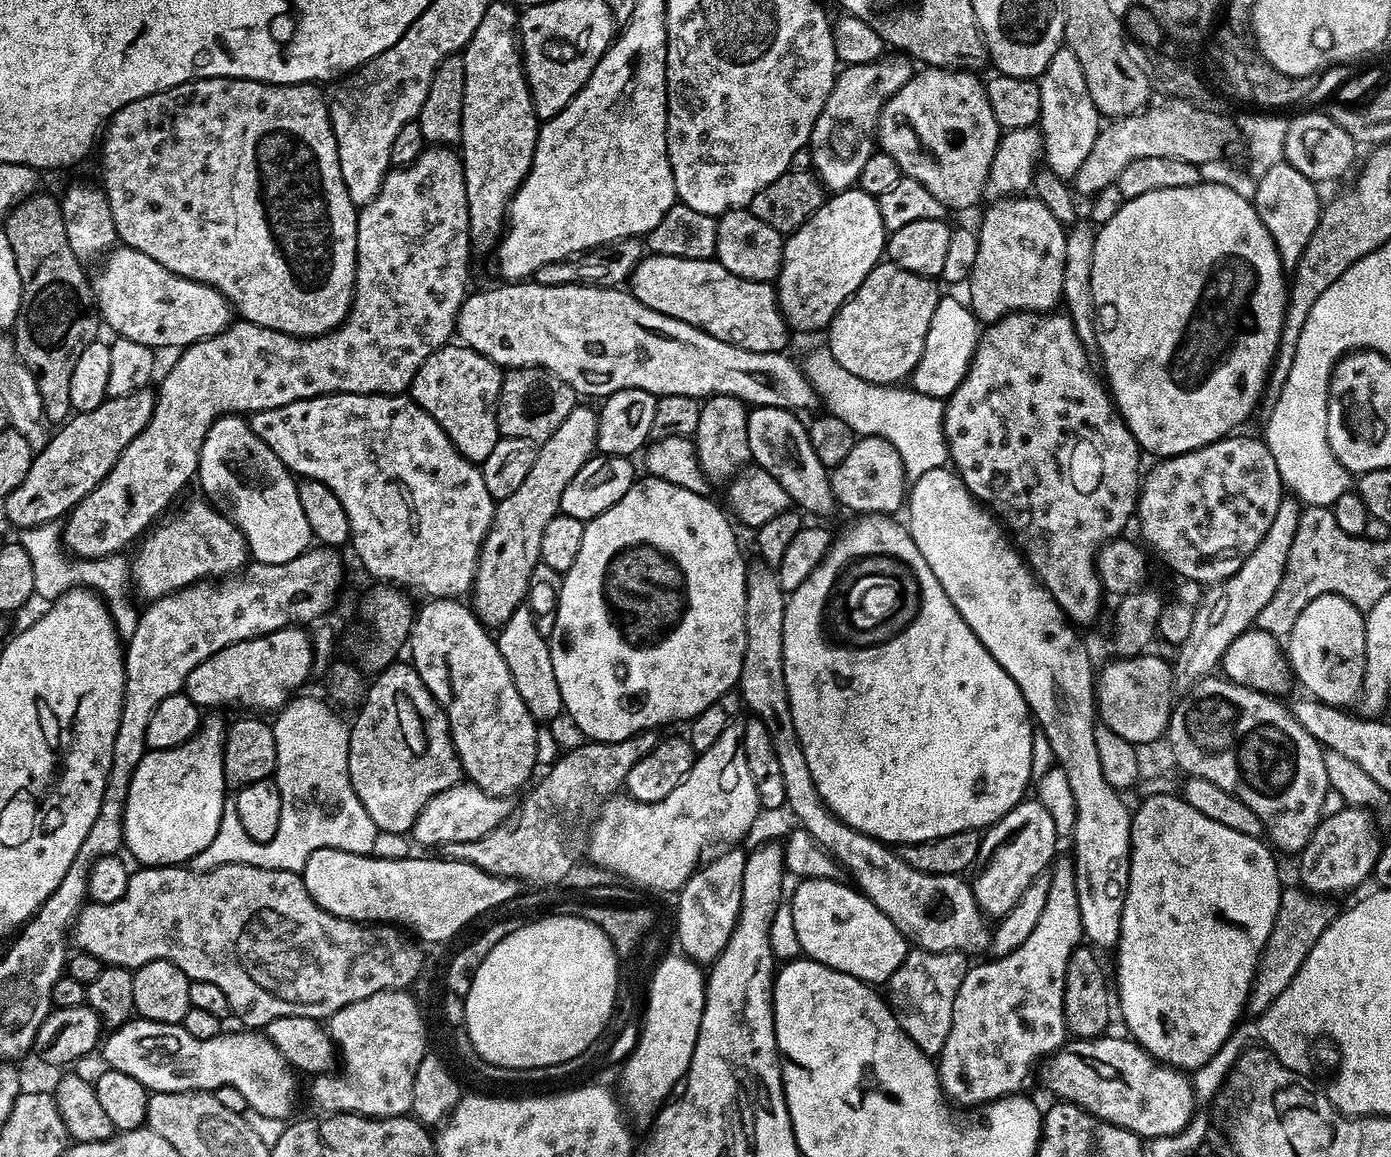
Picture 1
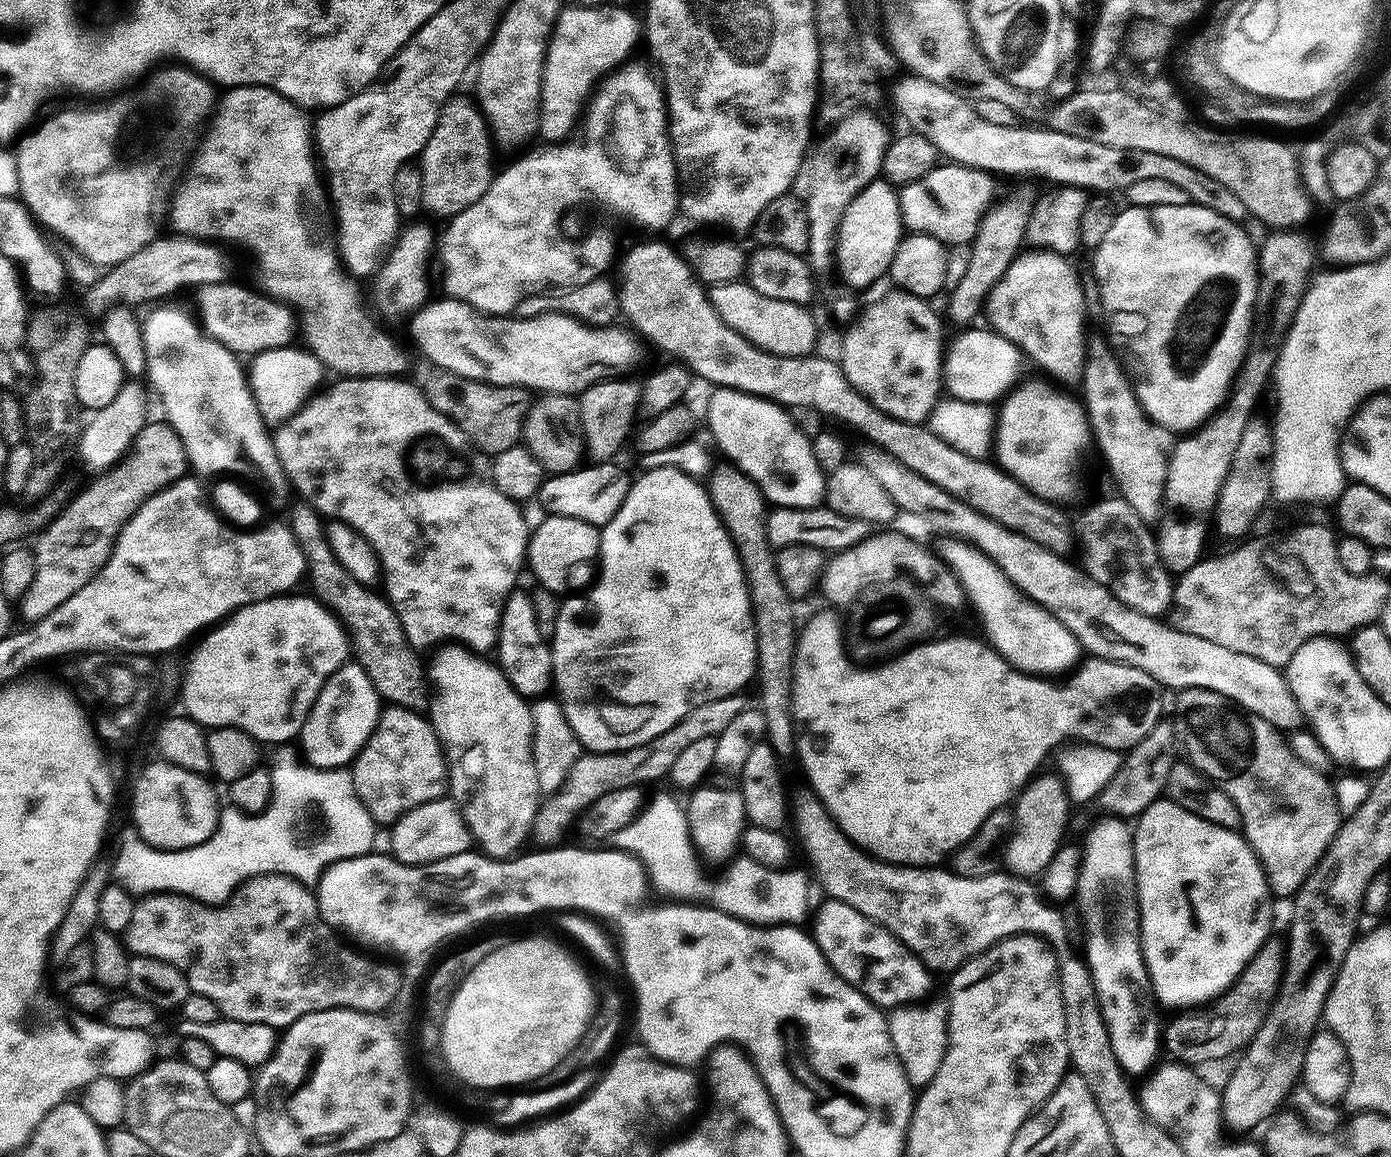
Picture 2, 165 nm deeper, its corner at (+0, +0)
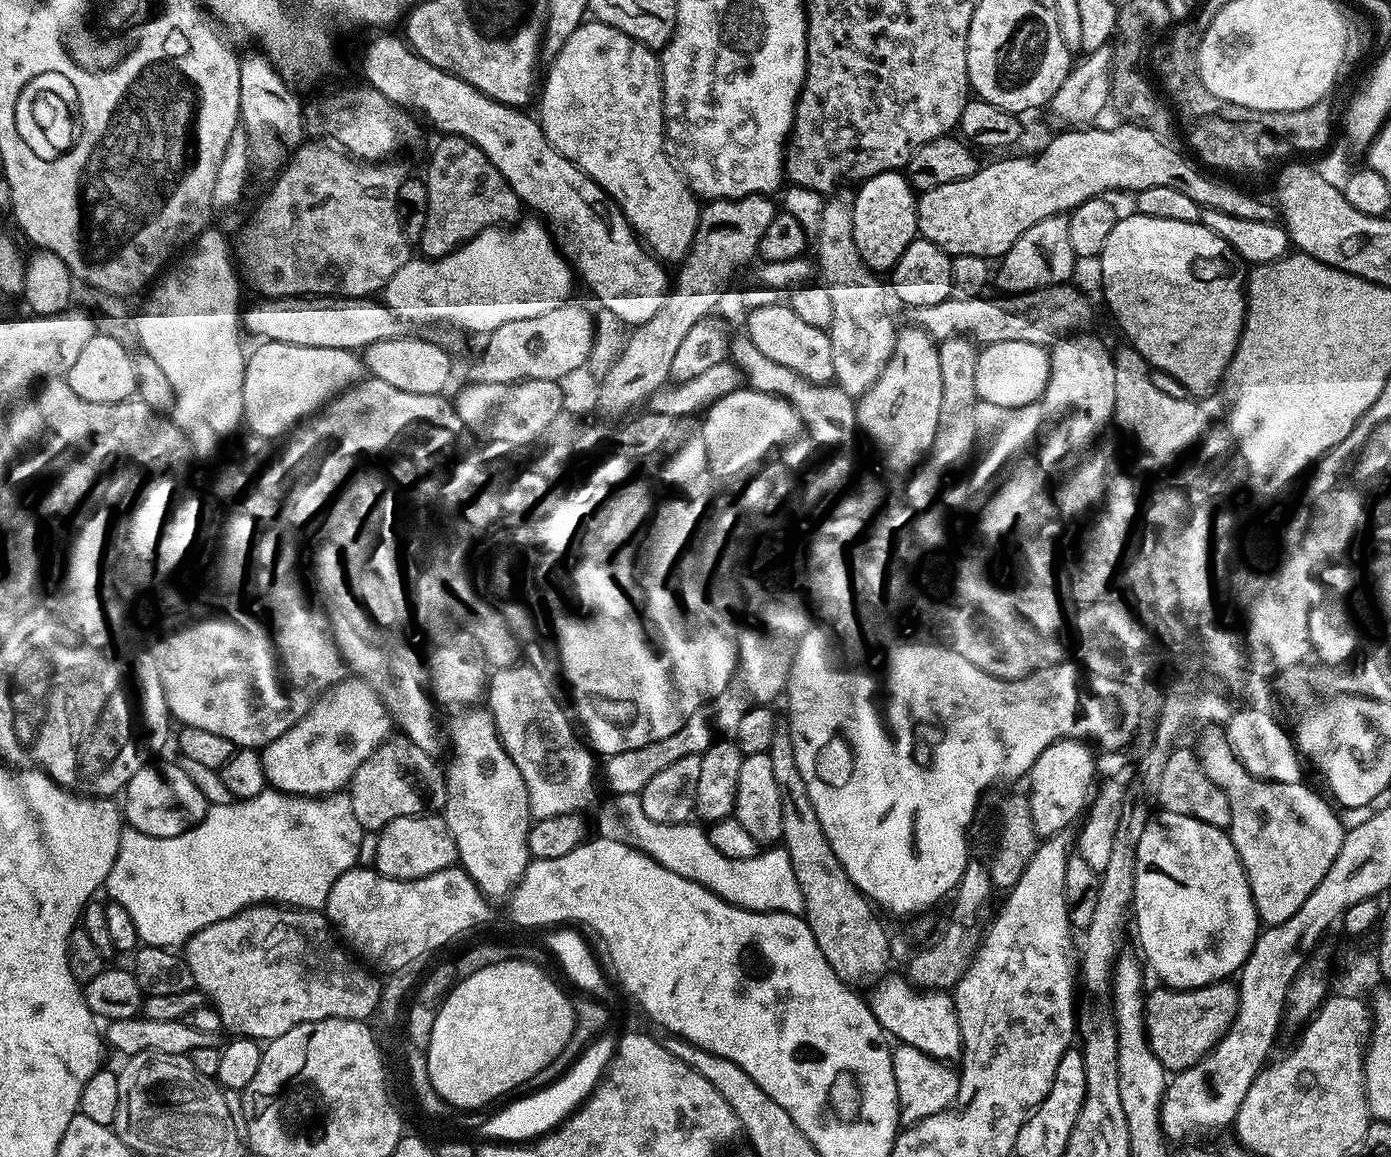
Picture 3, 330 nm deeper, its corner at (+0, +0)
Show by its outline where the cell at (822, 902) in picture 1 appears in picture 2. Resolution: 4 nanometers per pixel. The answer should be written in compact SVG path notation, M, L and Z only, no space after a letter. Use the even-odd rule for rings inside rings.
M831 898L823 902L825 904L817 910L816 917L814 917L815 912L811 917L813 920L810 935L812 941L818 946L818 950L826 958L826 962L847 984L858 989L871 1004L881 1010L906 1006L921 1001L929 995L927 994L928 986L932 982L931 978L933 979L929 969L924 967L923 962L898 937L890 934L878 922L866 918L866 914L858 914L854 906L846 906L846 902L838 902Z

